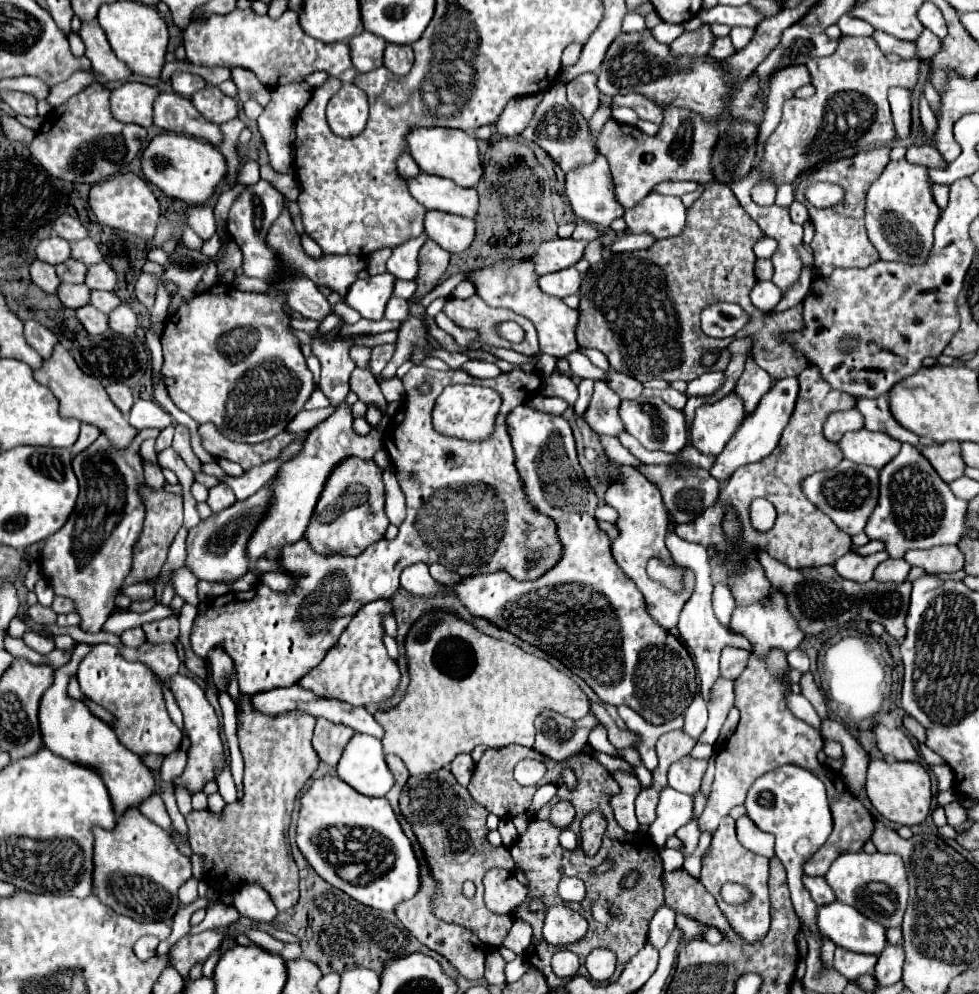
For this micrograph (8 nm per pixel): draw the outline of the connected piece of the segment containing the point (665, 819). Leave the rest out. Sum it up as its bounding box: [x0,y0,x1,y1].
[648,786,692,846]

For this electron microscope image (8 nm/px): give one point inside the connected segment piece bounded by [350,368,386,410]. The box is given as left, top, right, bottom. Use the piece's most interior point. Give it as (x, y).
(362, 382)

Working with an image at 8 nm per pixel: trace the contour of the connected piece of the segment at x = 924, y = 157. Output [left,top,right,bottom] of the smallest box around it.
[906,145,947,168]

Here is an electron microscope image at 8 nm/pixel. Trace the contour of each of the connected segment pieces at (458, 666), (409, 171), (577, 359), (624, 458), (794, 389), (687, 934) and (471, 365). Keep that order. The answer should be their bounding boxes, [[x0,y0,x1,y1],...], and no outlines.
[[374,610,598,810],[396,152,420,178],[568,350,608,380],[600,436,640,468],[710,378,798,482],[676,913,700,940],[462,360,500,378]]

